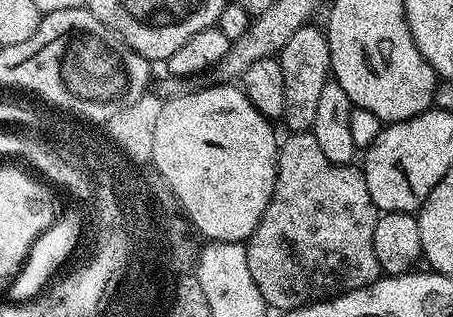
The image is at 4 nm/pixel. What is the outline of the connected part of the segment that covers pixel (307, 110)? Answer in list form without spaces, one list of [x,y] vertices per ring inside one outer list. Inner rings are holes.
[[[309,25],[298,29],[290,41],[281,49],[279,56],[282,65],[282,81],[286,85],[286,105],[282,116],[282,123],[289,128],[289,132],[311,131],[314,116],[318,110],[318,100],[322,97],[322,89],[330,81],[332,62],[330,61],[330,45],[328,36],[316,25]]]

